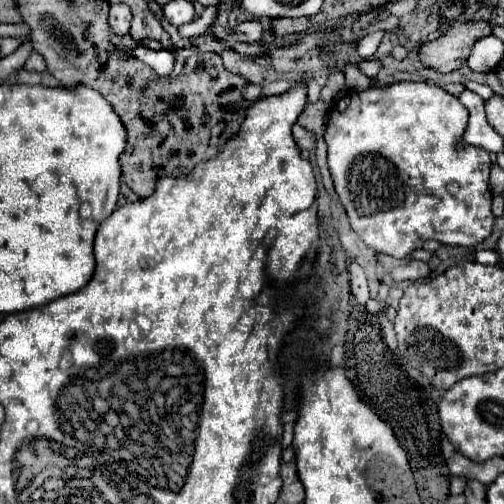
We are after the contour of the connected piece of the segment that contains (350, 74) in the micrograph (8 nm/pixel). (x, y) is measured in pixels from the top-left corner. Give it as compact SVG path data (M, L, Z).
M346 66L346 84L352 90L368 90L372 86L372 80L364 76L356 66Z

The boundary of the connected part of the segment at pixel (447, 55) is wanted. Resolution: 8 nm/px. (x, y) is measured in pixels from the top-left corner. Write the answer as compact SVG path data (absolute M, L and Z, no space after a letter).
M484 20L456 22L444 36L420 48L420 60L438 72L452 72L468 60L472 46L488 34L492 34L492 26Z

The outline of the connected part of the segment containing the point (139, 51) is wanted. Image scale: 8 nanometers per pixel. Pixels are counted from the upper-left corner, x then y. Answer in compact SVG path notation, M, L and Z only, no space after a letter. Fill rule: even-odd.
M136 46L136 48L132 48L130 56L138 58L144 64L148 64L150 68L154 68L159 76L168 76L172 72L172 68L174 68L174 58L172 58L172 52L168 52L168 50L154 52L150 48Z

